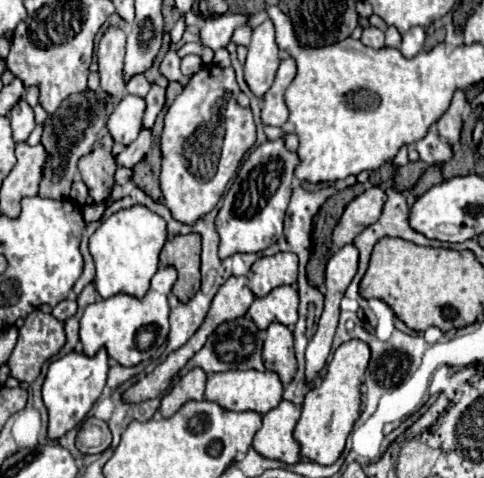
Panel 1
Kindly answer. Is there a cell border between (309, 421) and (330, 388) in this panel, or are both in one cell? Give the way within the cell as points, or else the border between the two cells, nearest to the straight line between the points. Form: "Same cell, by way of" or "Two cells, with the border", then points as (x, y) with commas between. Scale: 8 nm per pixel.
Same cell, by way of (325, 410)

